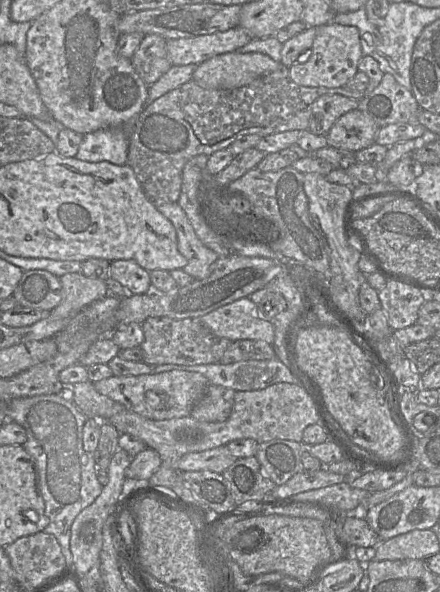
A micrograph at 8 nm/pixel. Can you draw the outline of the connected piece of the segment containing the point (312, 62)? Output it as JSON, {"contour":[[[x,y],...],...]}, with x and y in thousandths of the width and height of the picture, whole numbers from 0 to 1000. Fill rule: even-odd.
{"contour":[[[761,37],[720,46],[718,61],[705,83],[702,95],[657,113],[657,127],[666,139],[693,147],[768,149],[786,145],[816,120],[814,108],[827,95],[820,81],[818,56],[807,44],[775,42]]]}

